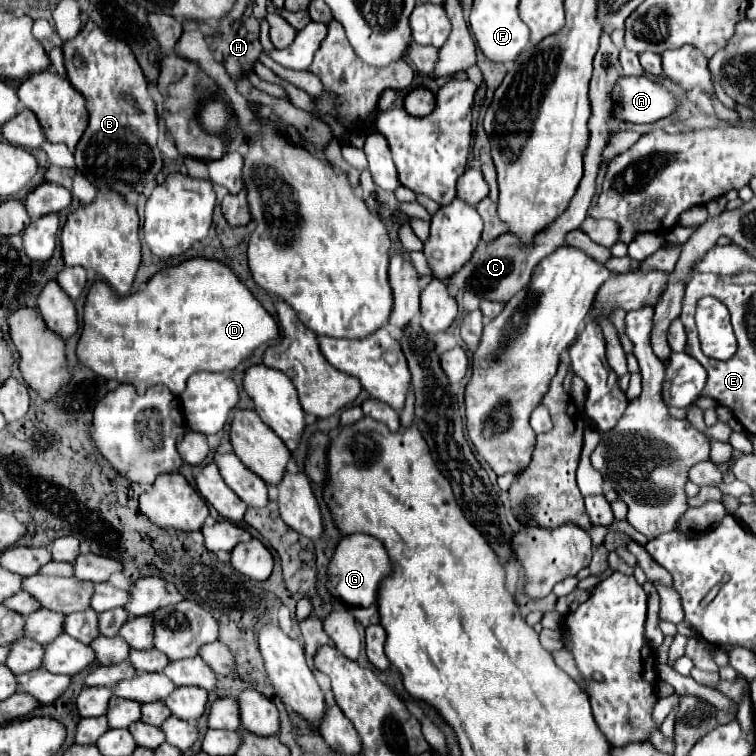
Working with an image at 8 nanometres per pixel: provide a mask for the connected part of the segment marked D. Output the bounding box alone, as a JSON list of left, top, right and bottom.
[77,257,279,395]

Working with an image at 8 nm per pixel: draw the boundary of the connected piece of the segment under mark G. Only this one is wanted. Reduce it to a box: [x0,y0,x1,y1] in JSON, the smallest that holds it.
[327,533,391,607]

